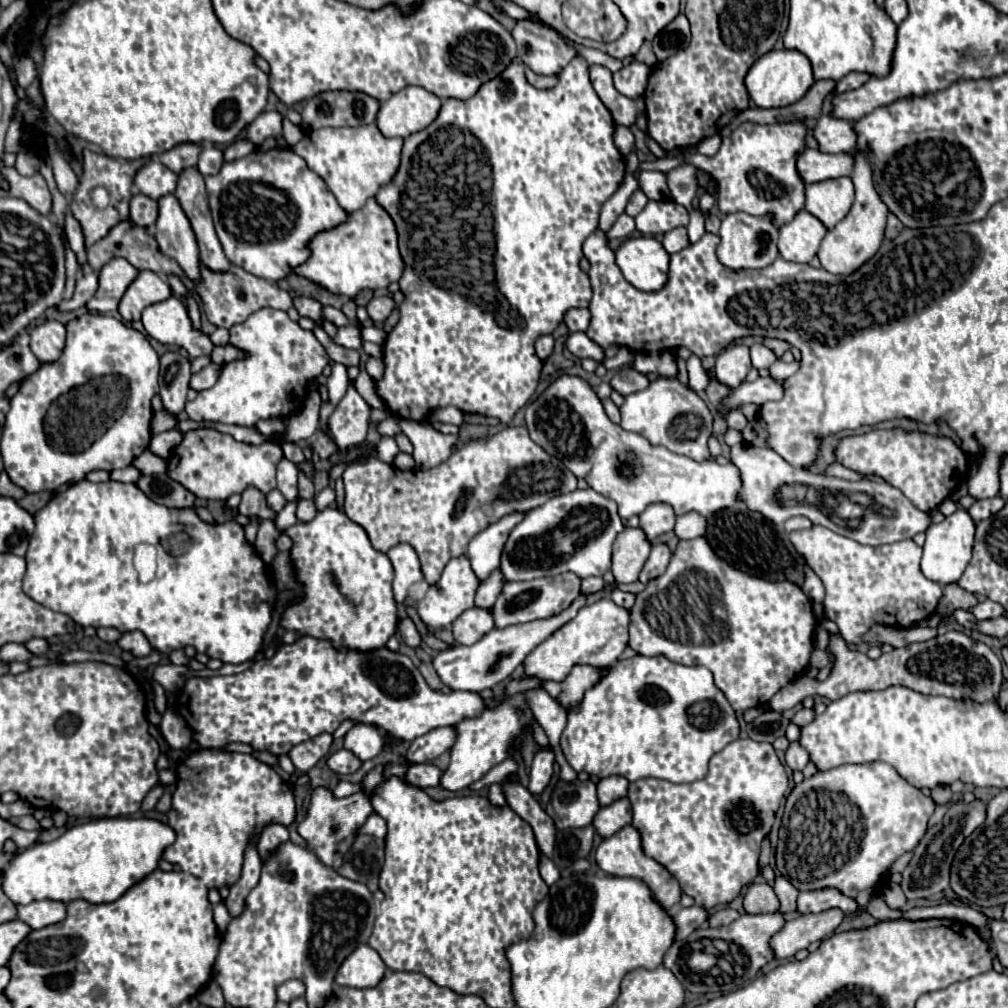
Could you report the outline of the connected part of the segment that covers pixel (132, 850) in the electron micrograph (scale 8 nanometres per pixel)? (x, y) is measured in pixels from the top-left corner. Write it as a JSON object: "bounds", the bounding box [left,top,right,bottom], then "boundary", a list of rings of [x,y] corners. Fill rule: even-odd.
{"bounds":[3,817,175,905],"boundary":[[[119,817],[119,819],[93,819],[77,823],[67,829],[59,839],[49,843],[35,843],[21,851],[7,869],[3,869],[3,891],[19,905],[27,905],[37,899],[53,901],[75,901],[85,899],[89,903],[111,903],[125,895],[135,883],[143,881],[149,873],[159,867],[159,861],[169,845],[175,843],[175,831],[167,823],[149,817]]]}

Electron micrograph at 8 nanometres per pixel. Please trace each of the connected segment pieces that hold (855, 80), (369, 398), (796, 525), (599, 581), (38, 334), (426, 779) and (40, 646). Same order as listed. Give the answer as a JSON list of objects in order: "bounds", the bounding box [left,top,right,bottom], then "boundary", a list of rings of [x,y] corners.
[{"bounds":[833,73,869,95],"boundary":[[[849,73],[849,75],[845,75],[843,79],[837,81],[837,89],[833,91],[833,95],[835,93],[845,93],[845,91],[851,91],[851,89],[859,89],[867,81],[869,81],[867,73]]]},{"bounds":[355,369,385,409],"boundary":[[[365,369],[359,371],[359,375],[357,375],[357,379],[355,379],[355,389],[359,391],[359,395],[361,395],[371,407],[375,407],[375,409],[385,409],[383,401],[381,401],[381,399],[375,395],[375,391],[373,391],[373,379],[369,377],[369,373],[367,373]]]},{"bounds":[785,517,811,533],"boundary":[[[791,517],[785,521],[785,531],[793,533],[793,531],[801,531],[811,527],[811,521],[807,521],[807,517]]]},{"bounds":[581,577,605,593],"boundary":[[[587,577],[587,579],[583,579],[581,589],[583,589],[583,593],[593,593],[593,591],[599,591],[603,585],[605,585],[603,577]]]},{"bounds":[31,321,65,363],"boundary":[[[43,321],[33,327],[31,333],[31,351],[41,363],[51,363],[59,359],[59,353],[65,345],[65,325],[59,321]]]},{"bounds":[407,763,441,789],"boundary":[[[423,763],[423,765],[411,765],[407,769],[407,783],[419,789],[427,789],[427,787],[439,787],[441,783],[441,769],[431,765],[431,763]]]},{"bounds":[25,637,47,655],"boundary":[[[33,637],[33,639],[25,641],[25,647],[27,647],[33,655],[45,655],[45,653],[47,653],[47,641],[45,641],[45,639],[39,639],[39,637]]]}]

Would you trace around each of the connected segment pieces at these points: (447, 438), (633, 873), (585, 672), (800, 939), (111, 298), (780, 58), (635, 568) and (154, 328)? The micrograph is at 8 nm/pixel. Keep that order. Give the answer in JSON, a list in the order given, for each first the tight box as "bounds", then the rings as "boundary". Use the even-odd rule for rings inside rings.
[{"bounds":[375,417,457,469],"boundary":[[[387,417],[383,421],[375,423],[379,433],[397,433],[403,431],[409,441],[413,443],[413,459],[417,469],[433,469],[449,459],[453,453],[453,447],[457,443],[457,435],[443,435],[435,431],[429,423],[417,423],[417,421],[395,421],[393,417]]]},{"bounds":[595,825,681,909],"boundary":[[[627,825],[623,827],[621,831],[617,831],[615,835],[607,837],[601,841],[601,845],[597,847],[595,851],[595,859],[597,859],[597,865],[609,873],[609,875],[617,875],[617,877],[637,877],[641,881],[645,881],[649,885],[649,889],[653,891],[655,899],[665,907],[669,909],[673,903],[679,901],[681,897],[681,887],[679,887],[679,881],[655,859],[651,859],[649,855],[645,855],[643,851],[643,845],[641,845],[641,835],[639,831],[633,827],[633,825]]]},{"bounds":[545,665,609,711],"boundary":[[[575,665],[563,681],[545,681],[545,691],[565,709],[573,711],[581,705],[583,695],[595,687],[601,677],[605,677],[609,669],[591,667],[591,665]]]},{"bounds":[771,909,845,959],"boundary":[[[827,909],[821,913],[795,915],[785,923],[785,927],[771,939],[777,959],[789,959],[799,949],[807,949],[809,943],[829,937],[845,919],[841,909]]]},{"bounds":[87,257,137,313],"boundary":[[[121,257],[111,259],[99,271],[99,289],[95,291],[93,299],[87,301],[87,305],[91,303],[89,311],[99,311],[99,313],[115,311],[127,285],[135,277],[137,277],[137,269],[127,259],[121,259]]]},{"bounds":[747,49,815,107],"boundary":[[[783,49],[783,51],[769,51],[763,57],[759,57],[759,61],[755,61],[755,65],[751,67],[751,73],[747,73],[747,91],[749,97],[757,103],[757,107],[787,107],[793,105],[795,101],[799,101],[803,97],[803,93],[807,93],[807,89],[815,83],[813,77],[813,69],[811,69],[811,61],[795,49]]]},{"bounds":[613,527,651,583],"boundary":[[[625,527],[613,543],[613,575],[617,583],[637,581],[639,569],[647,561],[651,541],[641,527]]]},{"bounds":[141,297,215,359],"boundary":[[[169,297],[165,301],[145,307],[141,315],[141,323],[147,335],[157,339],[159,343],[185,347],[189,359],[209,355],[215,347],[205,333],[195,331],[191,327],[191,319],[177,297]]]}]

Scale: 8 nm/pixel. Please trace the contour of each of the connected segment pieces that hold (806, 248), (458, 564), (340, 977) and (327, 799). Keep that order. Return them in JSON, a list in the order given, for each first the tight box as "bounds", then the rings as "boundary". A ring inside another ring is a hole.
[{"bounds":[779,209,827,263],"boundary":[[[801,209],[793,221],[779,229],[779,253],[787,261],[809,263],[817,255],[825,233],[827,227],[807,209]]]},{"bounds":[417,555,479,629],"boundary":[[[467,555],[453,557],[445,565],[445,571],[443,571],[441,579],[435,585],[431,585],[425,593],[425,597],[417,603],[417,613],[423,619],[423,623],[433,627],[433,629],[449,627],[455,621],[455,617],[459,617],[465,609],[471,609],[475,605],[477,587],[479,587],[479,577],[473,573],[469,557]]]},{"bounds":[335,945,387,989],"boundary":[[[359,945],[339,967],[335,981],[337,985],[343,985],[343,987],[369,989],[379,985],[385,973],[387,973],[387,967],[379,957],[379,953],[369,945]]]},{"bounds":[297,787,373,869],"boundary":[[[315,787],[311,791],[311,801],[307,807],[307,815],[303,821],[297,823],[297,833],[305,839],[307,849],[317,855],[317,859],[329,867],[329,869],[339,869],[345,861],[347,851],[353,847],[353,841],[357,837],[357,831],[361,825],[365,825],[365,819],[373,813],[371,805],[371,793],[367,791],[357,791],[349,797],[335,797],[331,789],[327,787]]]}]

